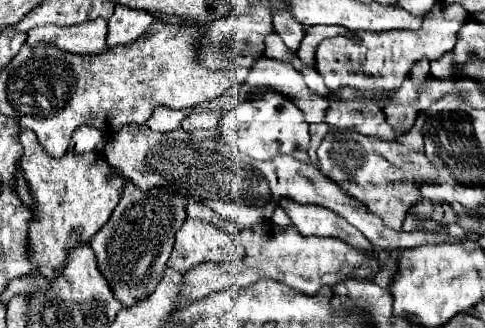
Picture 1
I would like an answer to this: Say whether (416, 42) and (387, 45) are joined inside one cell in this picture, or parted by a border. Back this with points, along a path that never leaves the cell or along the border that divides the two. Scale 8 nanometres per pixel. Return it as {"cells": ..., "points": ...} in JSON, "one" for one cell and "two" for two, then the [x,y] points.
{"cells":"one","points":[[395,36]]}

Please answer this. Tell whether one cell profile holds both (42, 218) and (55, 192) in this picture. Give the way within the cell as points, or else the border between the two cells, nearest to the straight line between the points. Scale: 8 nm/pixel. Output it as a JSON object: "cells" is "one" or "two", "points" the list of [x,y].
{"cells":"one","points":[[51,206]]}

